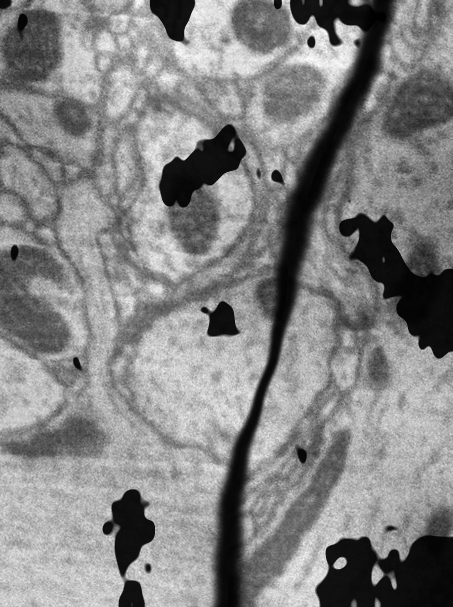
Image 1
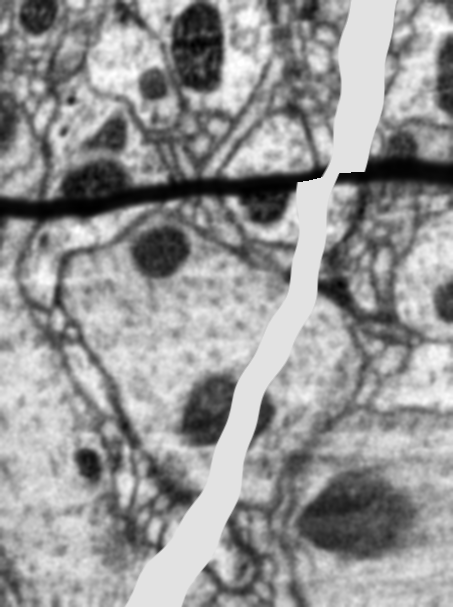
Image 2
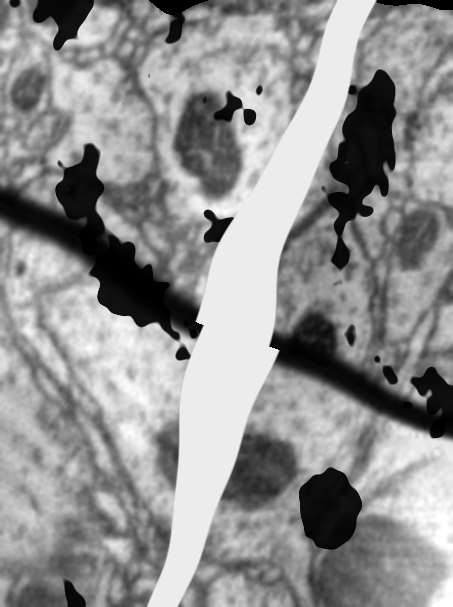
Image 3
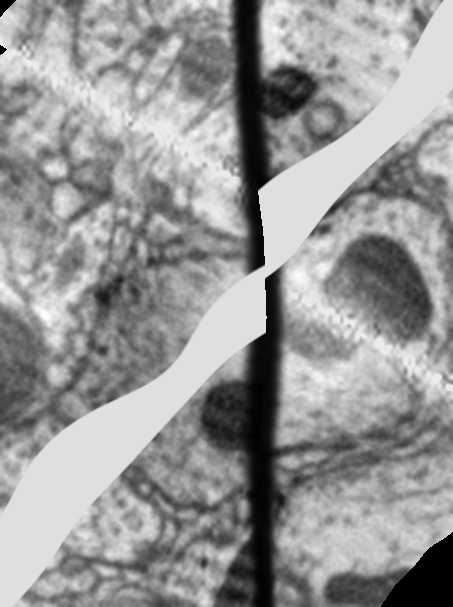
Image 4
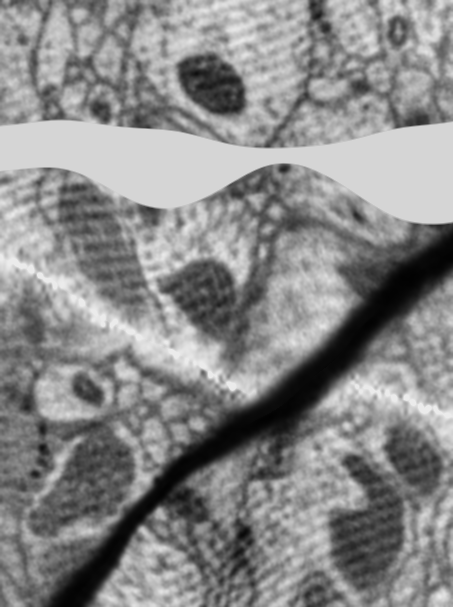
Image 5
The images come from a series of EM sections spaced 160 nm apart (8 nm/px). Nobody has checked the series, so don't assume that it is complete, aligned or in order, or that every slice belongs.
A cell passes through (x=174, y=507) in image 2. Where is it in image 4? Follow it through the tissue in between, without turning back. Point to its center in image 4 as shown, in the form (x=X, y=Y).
(x=94, y=515)

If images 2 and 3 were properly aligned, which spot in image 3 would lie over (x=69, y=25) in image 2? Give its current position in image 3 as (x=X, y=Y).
(x=61, y=90)

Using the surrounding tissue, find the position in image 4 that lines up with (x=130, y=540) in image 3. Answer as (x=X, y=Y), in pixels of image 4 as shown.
(x=234, y=529)

